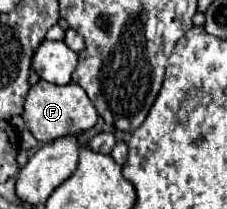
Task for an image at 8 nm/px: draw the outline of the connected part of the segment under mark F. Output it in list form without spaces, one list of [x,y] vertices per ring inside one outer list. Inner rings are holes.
[[[39,80],[37,84],[31,86],[25,108],[23,108],[23,120],[29,128],[29,132],[39,140],[39,142],[53,142],[61,136],[67,134],[79,134],[97,124],[97,110],[93,108],[91,100],[85,96],[85,90],[79,84],[65,84],[65,86],[55,86],[45,80]]]

